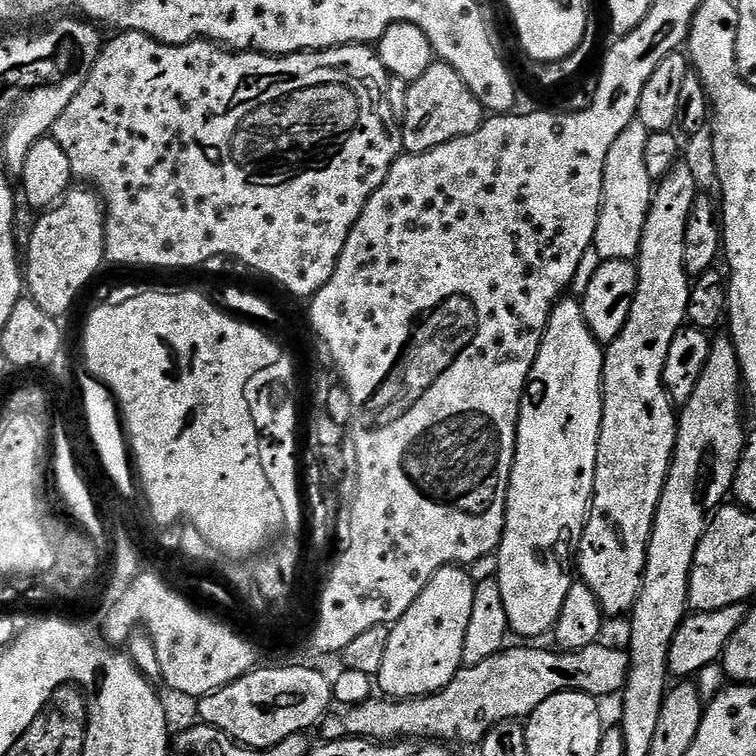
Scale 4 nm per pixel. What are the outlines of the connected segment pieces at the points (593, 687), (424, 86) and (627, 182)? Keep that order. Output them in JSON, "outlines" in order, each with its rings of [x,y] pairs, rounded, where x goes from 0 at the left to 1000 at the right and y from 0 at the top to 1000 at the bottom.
{"outlines":[[[[790,849],[774,857],[734,860],[735,862],[729,862],[725,857],[677,857],[677,854],[672,854],[668,856],[667,861],[653,865],[648,870],[643,870],[643,876],[632,876],[631,878],[620,878],[610,882],[603,896],[599,897],[589,910],[579,913],[574,918],[569,918],[567,921],[550,921],[546,926],[525,926],[522,923],[501,923],[503,926],[497,926],[499,923],[488,923],[472,930],[470,935],[464,938],[467,942],[460,947],[460,958],[452,948],[439,944],[422,959],[421,968],[425,968],[425,975],[427,975],[429,979],[451,979],[451,976],[464,970],[464,972],[468,974],[483,974],[485,979],[507,979],[509,981],[517,981],[520,979],[585,979],[598,987],[602,987],[602,984],[624,984],[624,987],[630,987],[634,985],[635,980],[640,978],[640,972],[643,972],[649,963],[657,963],[659,959],[673,955],[692,954],[694,950],[702,947],[706,939],[712,939],[712,934],[717,934],[717,929],[722,929],[722,923],[733,923],[733,918],[743,918],[745,915],[774,915],[778,921],[798,923],[798,921],[810,921],[813,915],[815,919],[824,917],[825,906],[831,902],[833,869],[824,856],[808,857],[807,853],[799,851],[800,849]]],[[[574,82],[558,98],[558,103],[544,107],[538,112],[540,128],[532,143],[532,179],[534,181],[534,201],[554,204],[567,201],[570,196],[585,193],[601,183],[611,183],[616,177],[627,177],[643,157],[643,144],[635,139],[635,131],[616,114],[616,108],[593,85]]],[[[837,161],[817,177],[817,183],[812,183],[812,193],[807,193],[807,204],[802,204],[799,266],[794,269],[794,287],[783,316],[783,327],[791,331],[798,345],[840,345],[847,337],[849,304],[865,258],[865,241],[860,235],[860,225],[854,225],[858,179],[854,167]]]]}

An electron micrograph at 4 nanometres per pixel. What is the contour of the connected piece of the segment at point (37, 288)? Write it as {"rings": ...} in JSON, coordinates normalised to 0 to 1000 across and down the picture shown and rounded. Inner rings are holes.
{"rings":[[[106,246],[91,253],[83,266],[60,279],[58,286],[48,296],[42,313],[37,317],[37,344],[34,339],[34,386],[61,415],[75,421],[95,407],[95,401],[107,396],[108,388],[127,370],[127,358],[134,357],[138,348],[138,272],[126,253]]]}

